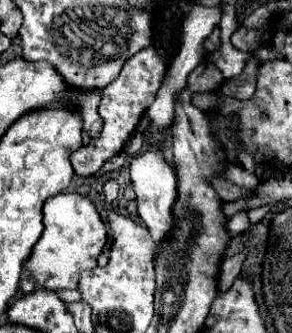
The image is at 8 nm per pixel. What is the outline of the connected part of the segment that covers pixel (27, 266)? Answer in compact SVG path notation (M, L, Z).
M58 193L44 203L44 233L24 263L24 271L36 287L50 291L74 289L82 271L96 267L96 259L106 245L106 227L88 197L76 193Z

